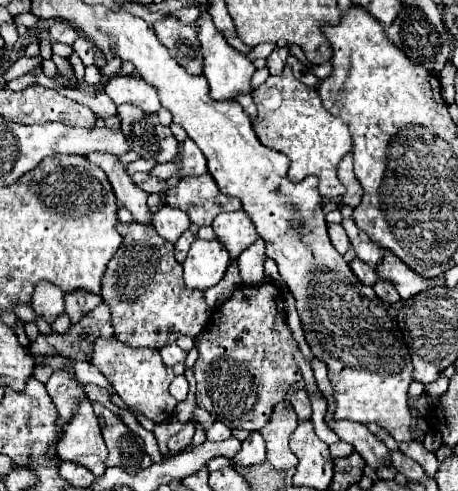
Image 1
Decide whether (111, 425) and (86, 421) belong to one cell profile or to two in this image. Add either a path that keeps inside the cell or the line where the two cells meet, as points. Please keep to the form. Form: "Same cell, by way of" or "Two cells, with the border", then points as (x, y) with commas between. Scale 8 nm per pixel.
Two cells, with the border (91, 402), (94, 412), (96, 413), (96, 416), (99, 418), (101, 433), (108, 449), (108, 457), (106, 460), (107, 467)

